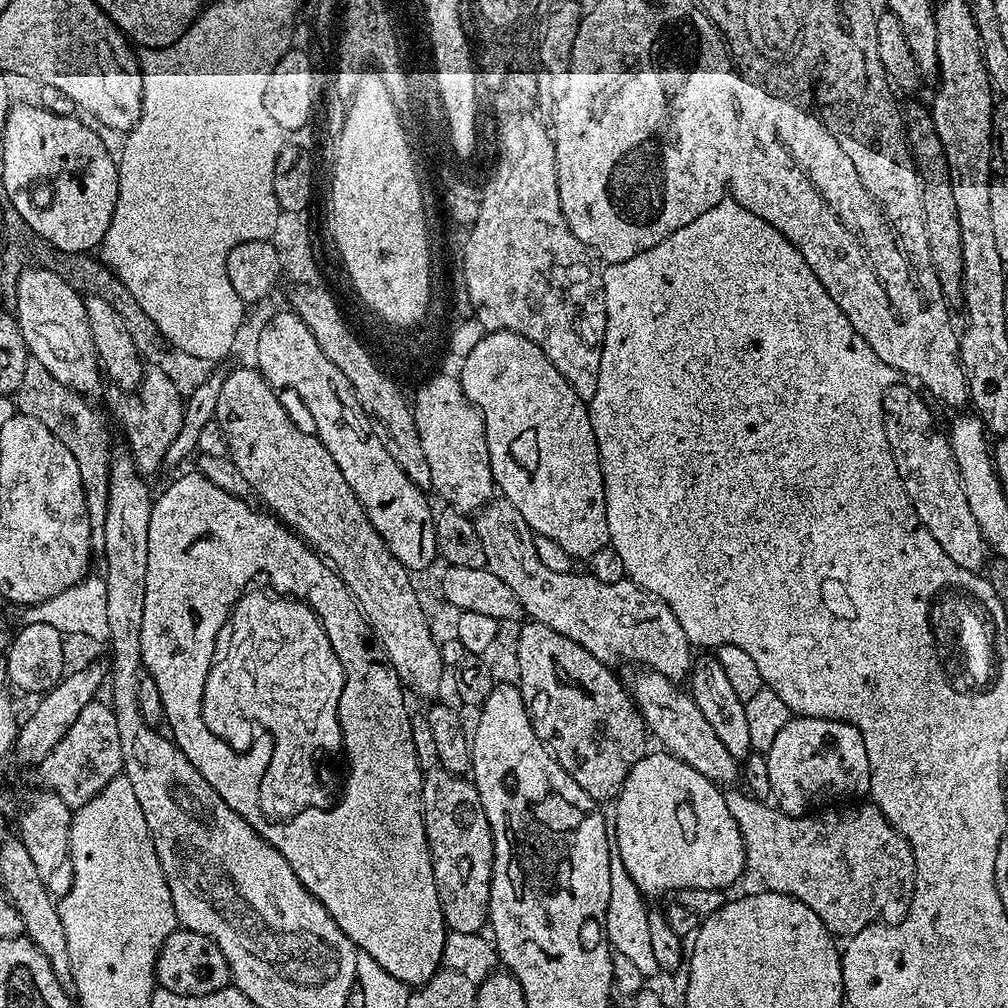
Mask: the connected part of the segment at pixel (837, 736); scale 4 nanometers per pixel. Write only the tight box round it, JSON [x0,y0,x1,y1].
[766,715,870,816]

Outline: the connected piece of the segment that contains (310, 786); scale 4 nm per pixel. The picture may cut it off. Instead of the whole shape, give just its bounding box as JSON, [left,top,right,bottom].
[202,590,346,820]

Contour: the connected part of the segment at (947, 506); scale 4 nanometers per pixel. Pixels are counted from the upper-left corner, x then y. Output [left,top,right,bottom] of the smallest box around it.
[882,382,986,572]

